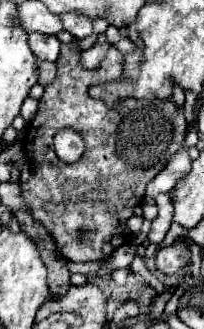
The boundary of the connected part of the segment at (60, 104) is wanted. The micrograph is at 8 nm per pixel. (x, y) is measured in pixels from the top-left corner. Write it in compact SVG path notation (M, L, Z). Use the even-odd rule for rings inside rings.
M76 43L62 45L60 57L56 61L58 73L50 85L44 87L44 95L40 99L38 111L34 121L30 123L30 129L24 137L24 149L28 159L32 161L32 177L28 183L22 183L22 195L26 199L28 209L32 211L34 219L42 221L50 235L54 235L56 245L64 257L70 261L102 261L106 259L116 247L124 245L128 241L130 231L126 229L126 219L132 215L132 209L142 203L146 185L166 167L166 163L184 147L188 121L184 117L184 109L178 107L172 99L160 101L160 99L136 99L126 97L118 99L114 107L108 107L102 99L94 99L88 95L88 89L94 85L104 85L112 81L124 79L124 57L120 51L112 45L108 49L108 55L100 63L98 69L86 71L78 63L80 53L76 49ZM60 129L74 129L80 133L80 137L86 143L84 155L76 163L62 163L56 153L52 139Z

